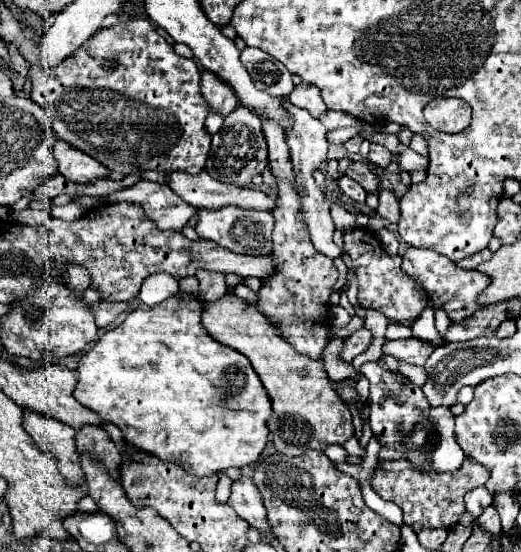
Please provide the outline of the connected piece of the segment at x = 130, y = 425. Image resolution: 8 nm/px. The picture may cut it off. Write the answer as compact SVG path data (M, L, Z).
M170 297L154 307L140 305L128 313L118 327L106 331L98 343L80 357L74 397L104 421L114 423L126 443L136 451L172 461L192 475L214 475L258 461L268 443L270 431L266 421L272 415L272 403L248 359L216 343L204 327L200 327L200 307L202 301L196 297Z

